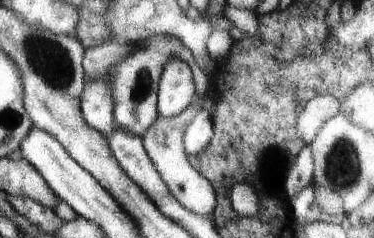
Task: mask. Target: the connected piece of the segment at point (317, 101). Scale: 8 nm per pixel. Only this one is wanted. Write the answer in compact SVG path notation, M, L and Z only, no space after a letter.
M319 94L304 105L304 110L298 115L298 127L296 129L308 131L308 135L305 135L307 144L310 144L312 139L316 137L316 133L320 131L320 127L326 119L339 113L341 104L334 95Z

